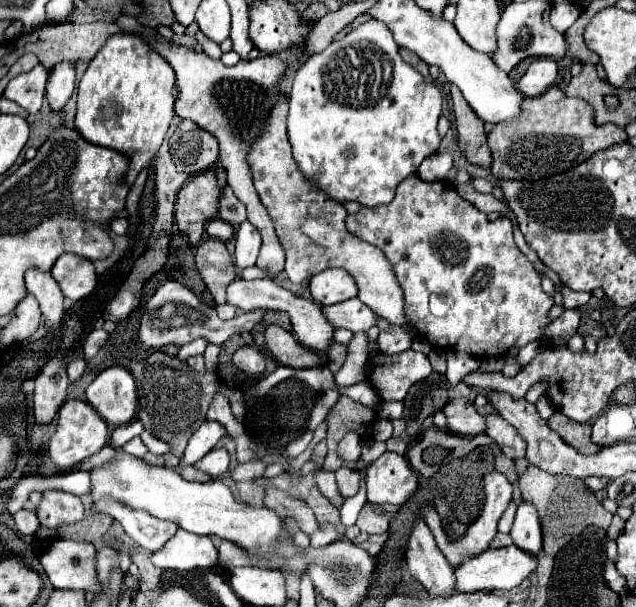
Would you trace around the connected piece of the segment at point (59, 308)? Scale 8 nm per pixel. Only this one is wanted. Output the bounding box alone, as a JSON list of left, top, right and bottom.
[25,268,63,334]

